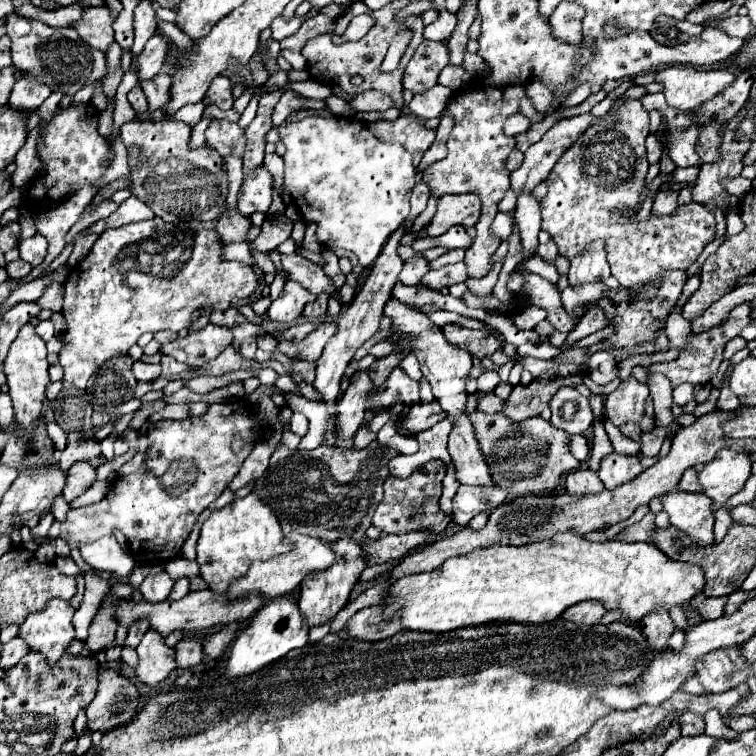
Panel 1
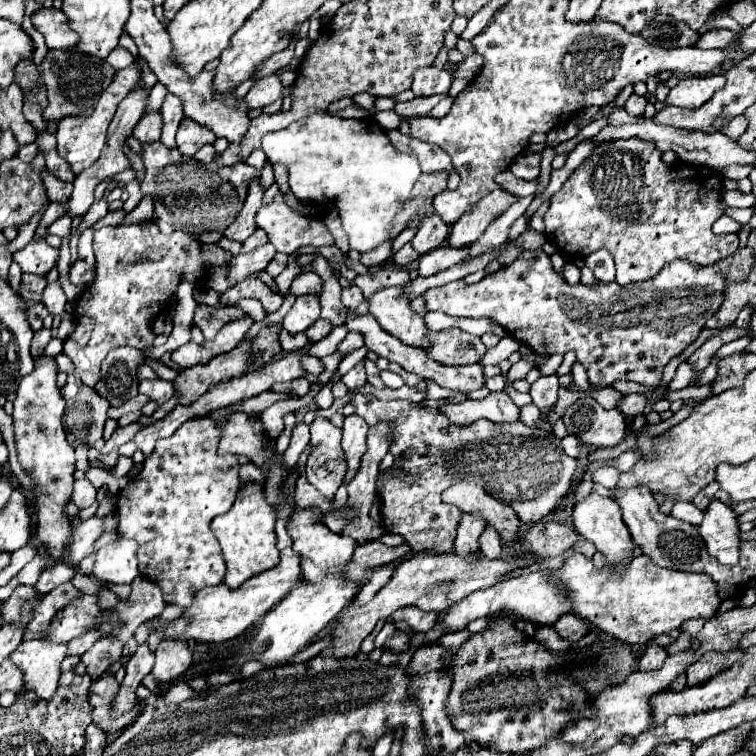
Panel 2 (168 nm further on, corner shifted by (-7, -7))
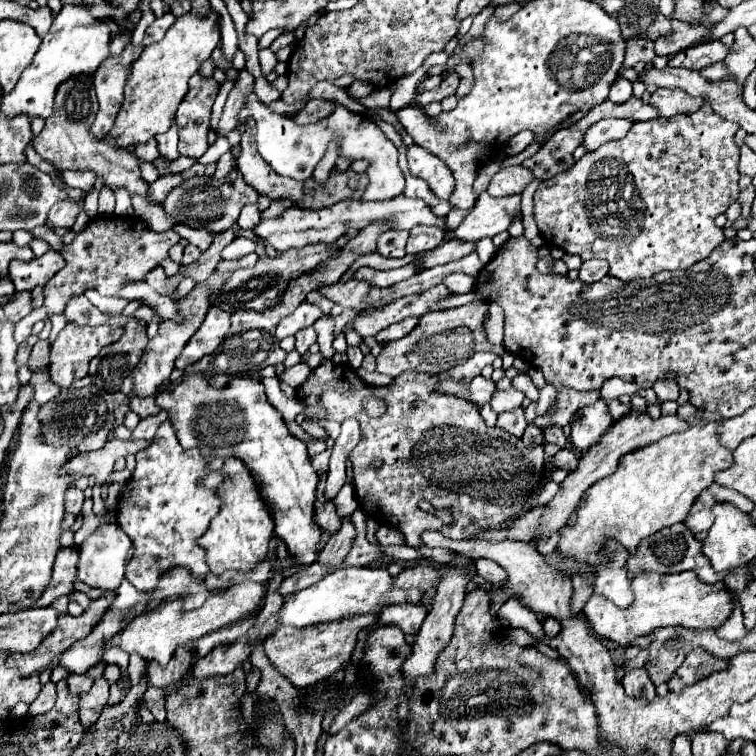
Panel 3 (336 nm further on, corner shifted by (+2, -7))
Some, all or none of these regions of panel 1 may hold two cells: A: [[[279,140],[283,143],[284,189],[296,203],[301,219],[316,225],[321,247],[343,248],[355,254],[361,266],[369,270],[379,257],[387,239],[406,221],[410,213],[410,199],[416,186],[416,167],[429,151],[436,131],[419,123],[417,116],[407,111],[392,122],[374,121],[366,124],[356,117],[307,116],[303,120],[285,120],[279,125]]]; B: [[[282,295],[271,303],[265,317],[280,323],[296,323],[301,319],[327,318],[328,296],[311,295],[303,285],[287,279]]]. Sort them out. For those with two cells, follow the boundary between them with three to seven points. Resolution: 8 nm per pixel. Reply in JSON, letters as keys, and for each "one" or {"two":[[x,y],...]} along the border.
{"A":{"two":[[367,124],[367,127],[381,140],[400,143],[410,153],[412,162],[416,166]]},"B":{"two":[[316,295],[314,300],[309,301],[303,307],[301,312],[303,318]]}}

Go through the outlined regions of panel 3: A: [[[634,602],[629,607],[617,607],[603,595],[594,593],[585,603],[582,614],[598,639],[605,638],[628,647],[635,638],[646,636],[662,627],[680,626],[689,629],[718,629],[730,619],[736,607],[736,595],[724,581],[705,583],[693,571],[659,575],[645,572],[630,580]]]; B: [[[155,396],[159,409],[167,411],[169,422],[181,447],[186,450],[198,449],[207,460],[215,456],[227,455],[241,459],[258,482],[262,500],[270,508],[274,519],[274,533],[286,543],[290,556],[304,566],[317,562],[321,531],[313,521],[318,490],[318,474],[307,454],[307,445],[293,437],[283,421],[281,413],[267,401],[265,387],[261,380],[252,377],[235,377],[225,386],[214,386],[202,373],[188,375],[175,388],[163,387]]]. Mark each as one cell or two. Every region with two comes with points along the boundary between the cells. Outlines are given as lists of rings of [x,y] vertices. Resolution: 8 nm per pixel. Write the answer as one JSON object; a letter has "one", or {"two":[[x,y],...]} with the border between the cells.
{"A":"one","B":"one"}

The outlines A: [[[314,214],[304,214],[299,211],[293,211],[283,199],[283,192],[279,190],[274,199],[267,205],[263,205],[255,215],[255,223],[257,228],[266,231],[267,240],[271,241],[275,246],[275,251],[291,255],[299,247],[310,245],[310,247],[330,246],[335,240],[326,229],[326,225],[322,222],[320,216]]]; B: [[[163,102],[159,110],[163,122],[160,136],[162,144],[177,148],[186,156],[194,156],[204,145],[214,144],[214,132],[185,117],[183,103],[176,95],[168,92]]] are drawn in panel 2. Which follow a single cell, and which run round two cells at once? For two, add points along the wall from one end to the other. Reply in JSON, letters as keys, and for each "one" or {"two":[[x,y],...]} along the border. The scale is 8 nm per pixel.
{"A":"one","B":{"two":[[184,116],[179,122],[174,138],[177,147]]}}

